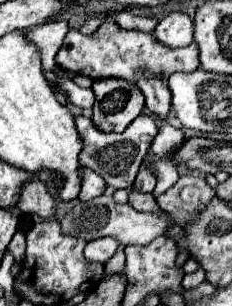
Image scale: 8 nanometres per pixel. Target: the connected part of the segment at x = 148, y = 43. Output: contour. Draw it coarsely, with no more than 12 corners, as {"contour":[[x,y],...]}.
{"contour":[[112,17],[94,35],[70,29],[56,63],[90,79],[134,83],[200,67],[196,43],[168,49]]}

